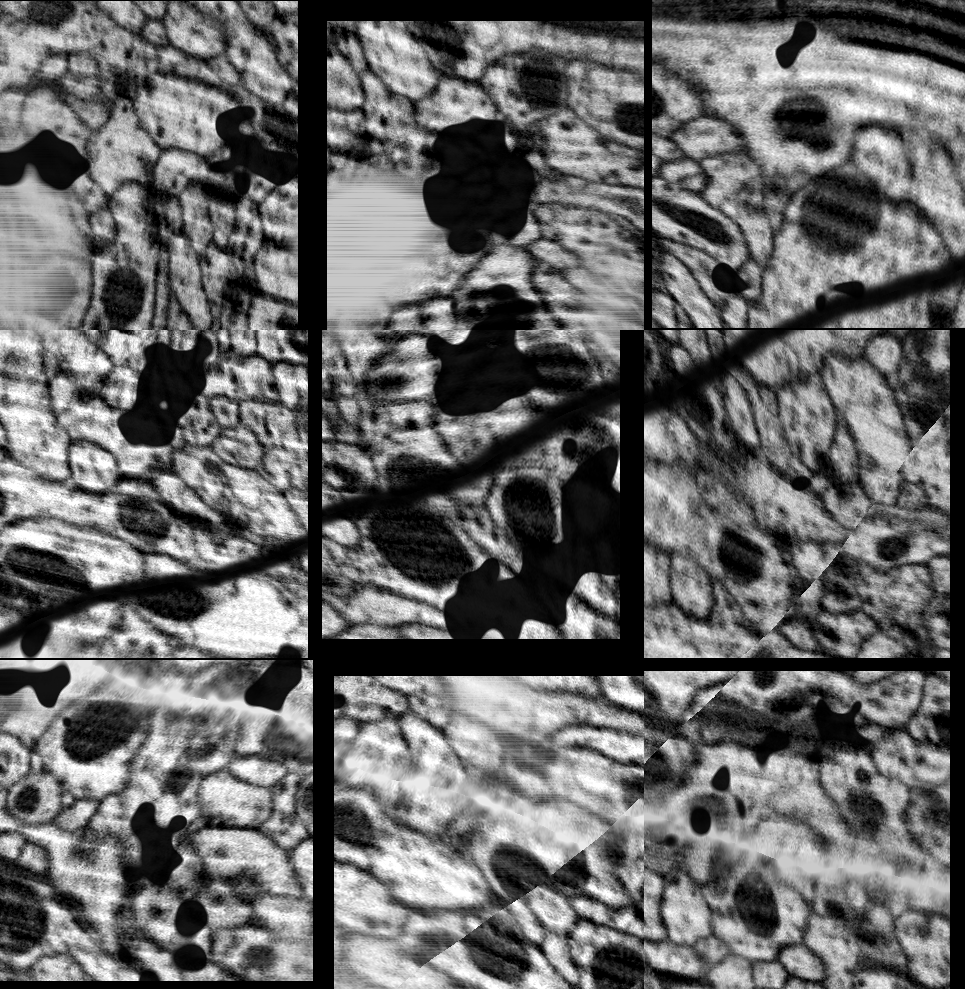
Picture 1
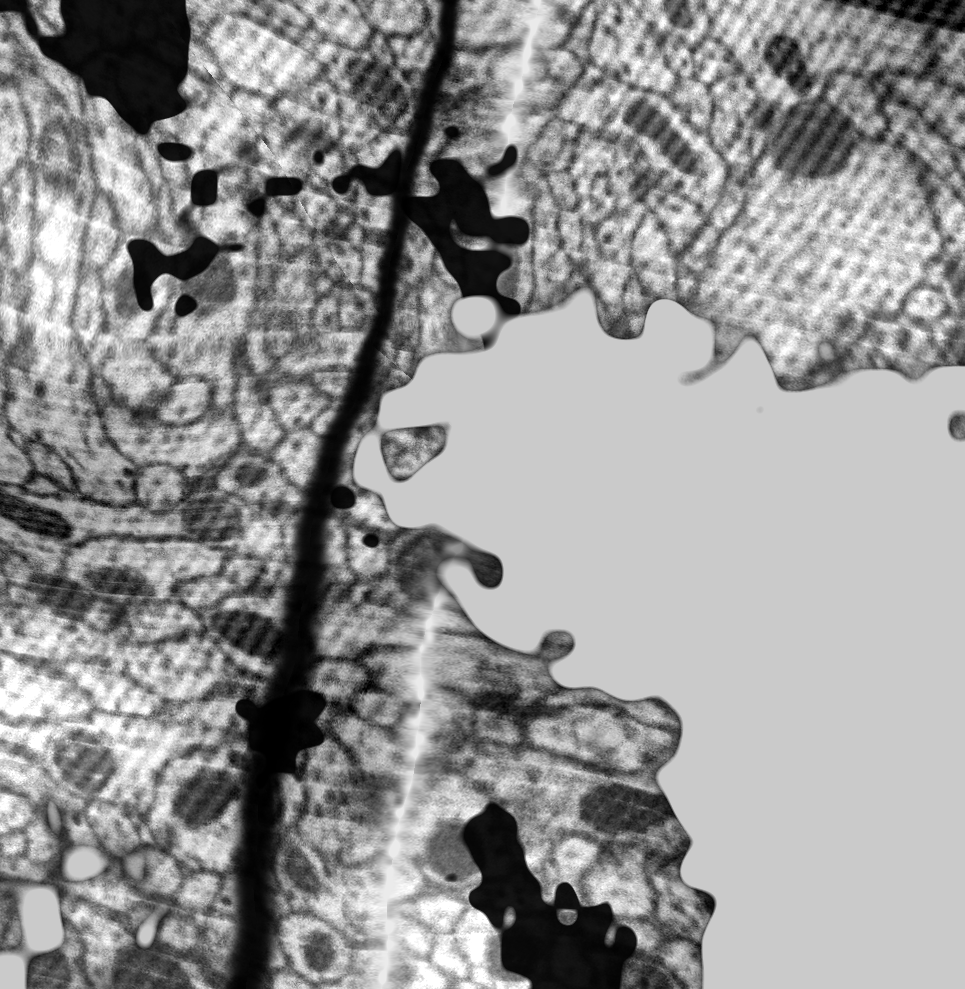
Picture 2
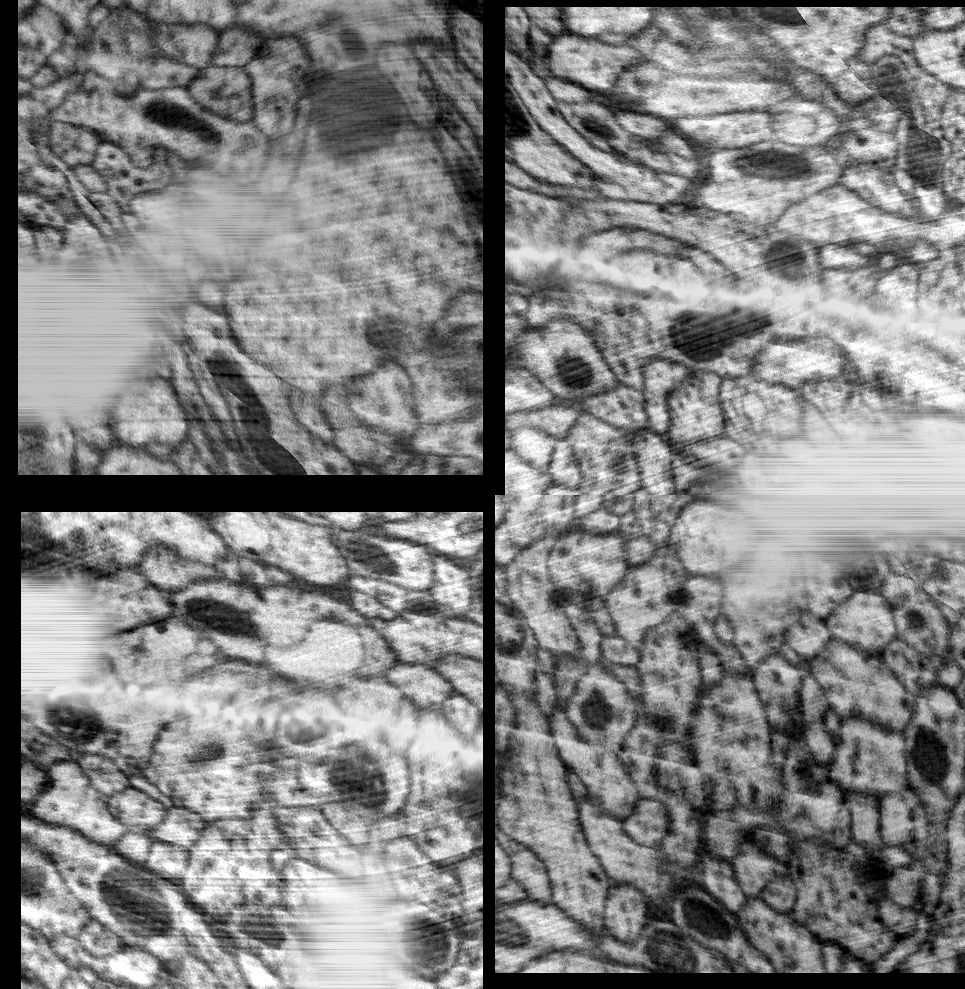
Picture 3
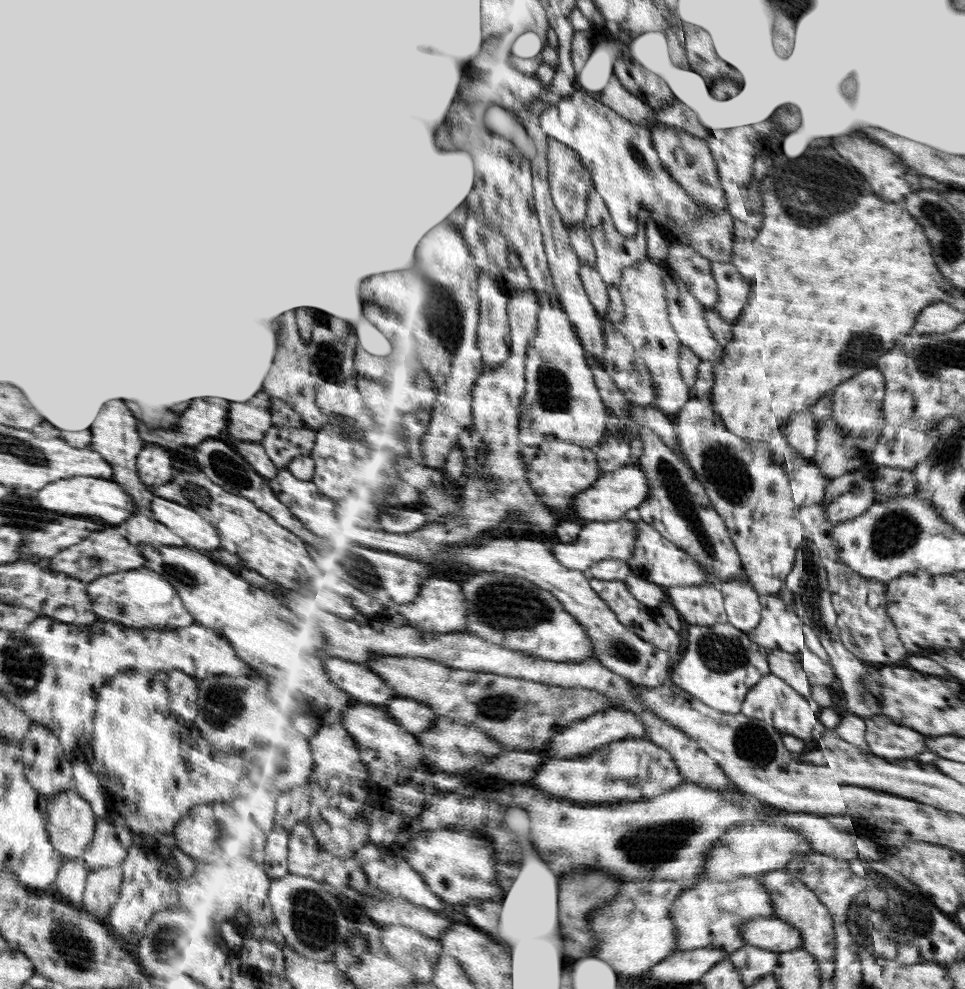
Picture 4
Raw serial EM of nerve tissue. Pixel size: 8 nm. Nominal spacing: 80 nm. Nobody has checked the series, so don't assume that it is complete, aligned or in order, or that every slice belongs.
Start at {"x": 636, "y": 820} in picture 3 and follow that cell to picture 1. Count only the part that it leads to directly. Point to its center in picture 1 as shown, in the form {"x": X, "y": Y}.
{"x": 124, "y": 388}

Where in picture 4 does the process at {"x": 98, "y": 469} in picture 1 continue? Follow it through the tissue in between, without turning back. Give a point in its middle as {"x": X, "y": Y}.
{"x": 154, "y": 465}

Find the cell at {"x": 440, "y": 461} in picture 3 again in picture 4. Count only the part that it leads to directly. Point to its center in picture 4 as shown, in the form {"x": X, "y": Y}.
{"x": 855, "y": 503}

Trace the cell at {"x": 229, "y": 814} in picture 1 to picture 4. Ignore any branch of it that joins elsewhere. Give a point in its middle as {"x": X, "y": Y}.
{"x": 216, "y": 835}

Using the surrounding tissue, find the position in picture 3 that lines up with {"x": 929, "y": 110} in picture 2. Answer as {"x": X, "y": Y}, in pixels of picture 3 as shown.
{"x": 468, "y": 100}

